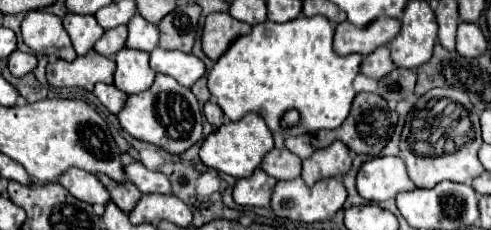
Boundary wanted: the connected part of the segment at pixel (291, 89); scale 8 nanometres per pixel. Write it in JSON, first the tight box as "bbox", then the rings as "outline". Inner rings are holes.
{"bbox":[208,16,360,136],"outline":[[[298,16],[296,20],[276,24],[266,22],[252,28],[250,34],[236,38],[232,46],[218,58],[214,68],[208,72],[208,90],[214,96],[216,104],[220,104],[222,112],[228,120],[240,120],[246,114],[254,112],[260,114],[266,122],[266,126],[272,132],[282,132],[284,136],[300,136],[300,134],[312,134],[316,130],[338,128],[352,106],[352,100],[356,96],[356,90],[352,86],[352,80],[360,74],[360,54],[348,54],[338,56],[332,50],[332,38],[334,38],[334,26],[324,16]],[[288,110],[298,110],[300,122],[296,126],[282,124],[282,116]]]}

